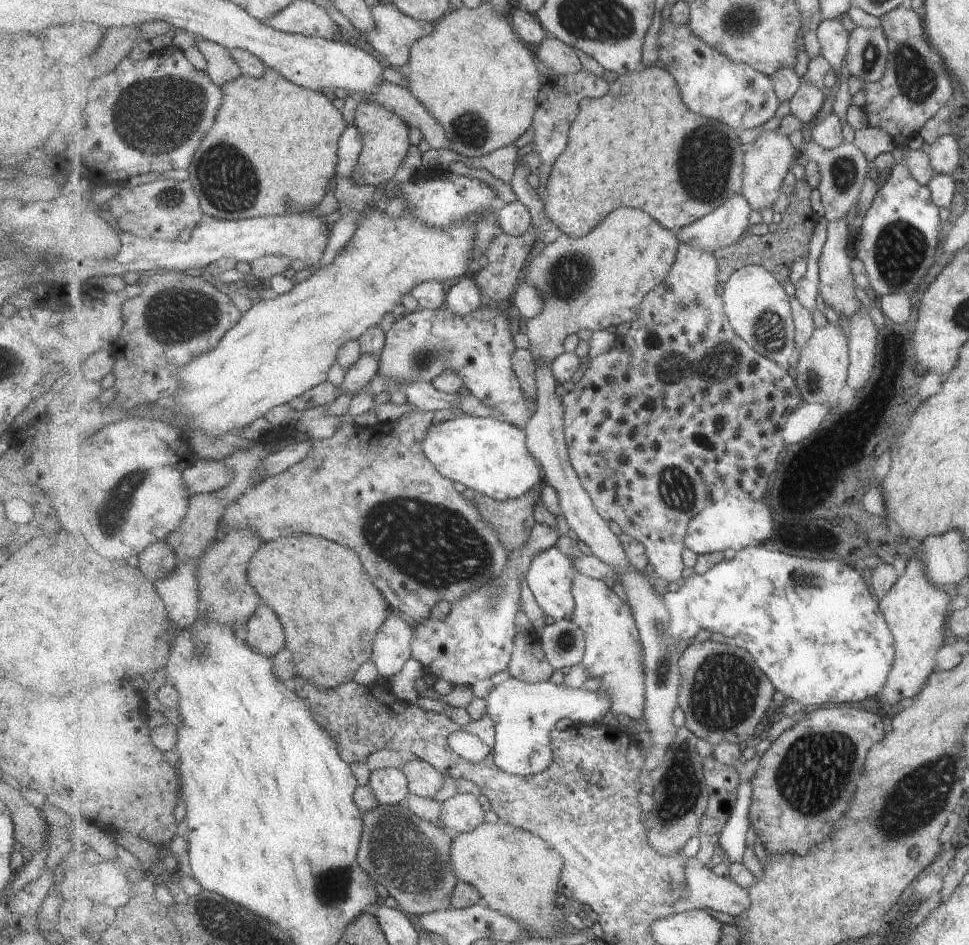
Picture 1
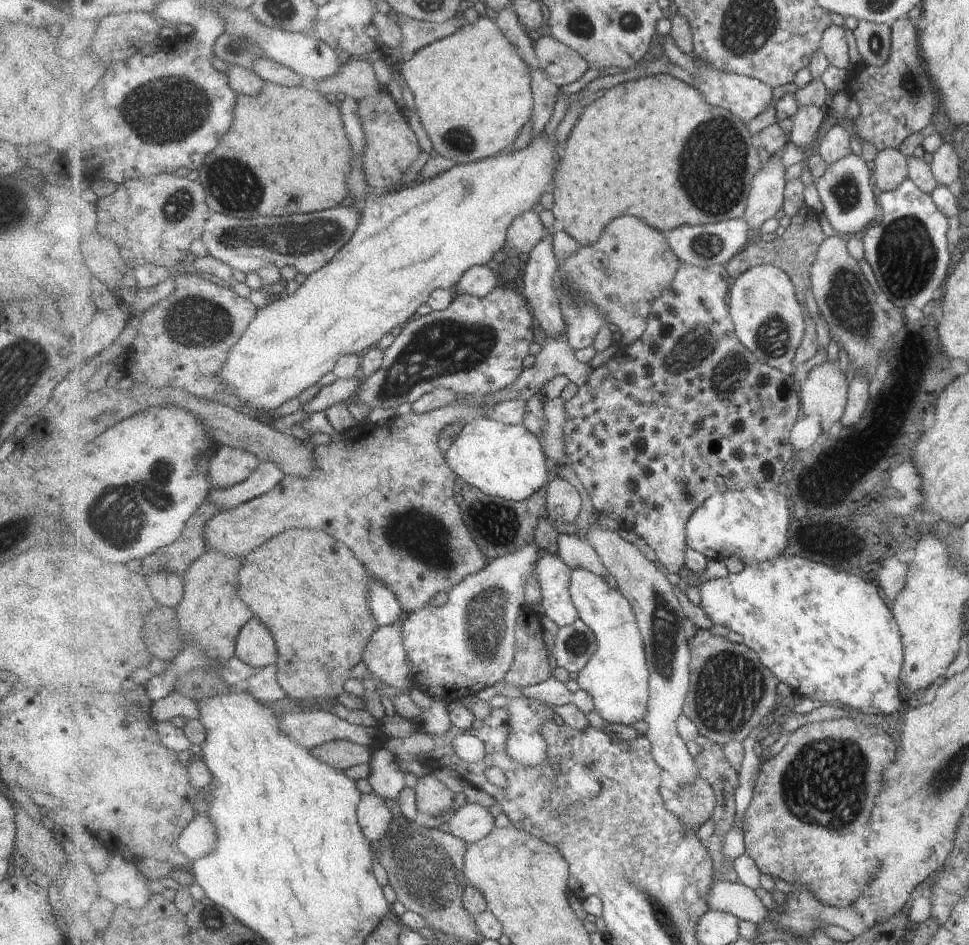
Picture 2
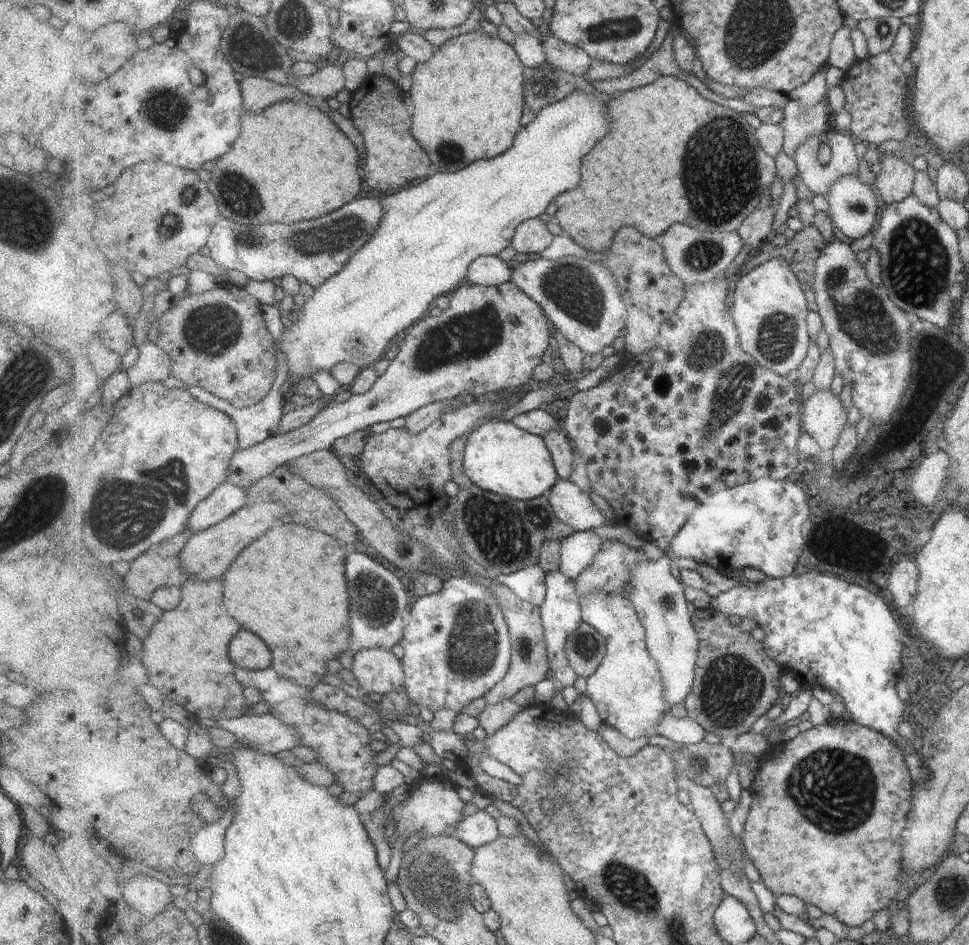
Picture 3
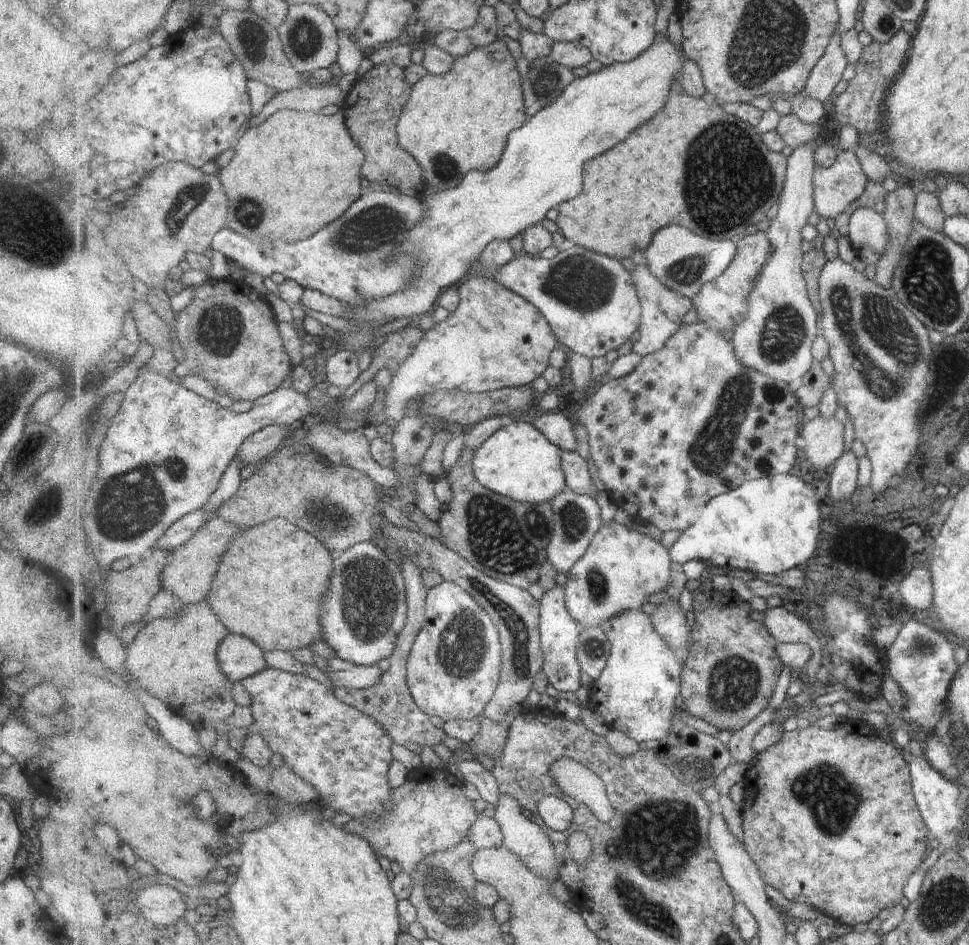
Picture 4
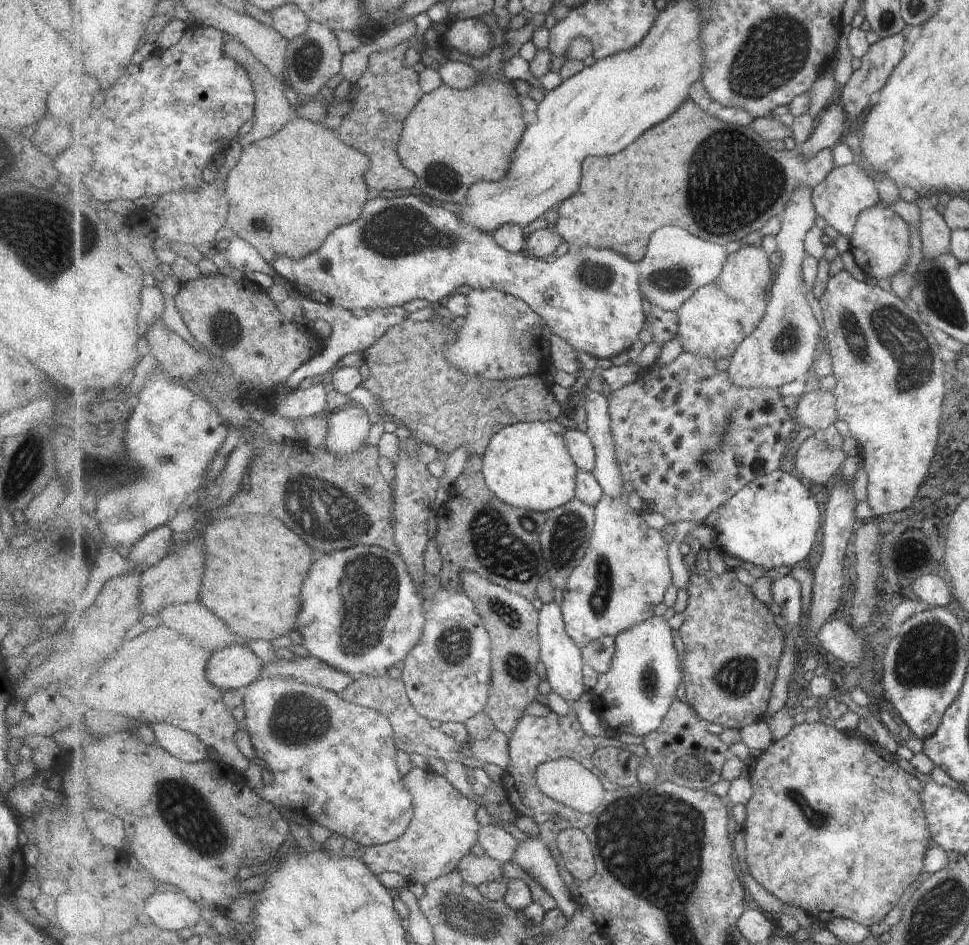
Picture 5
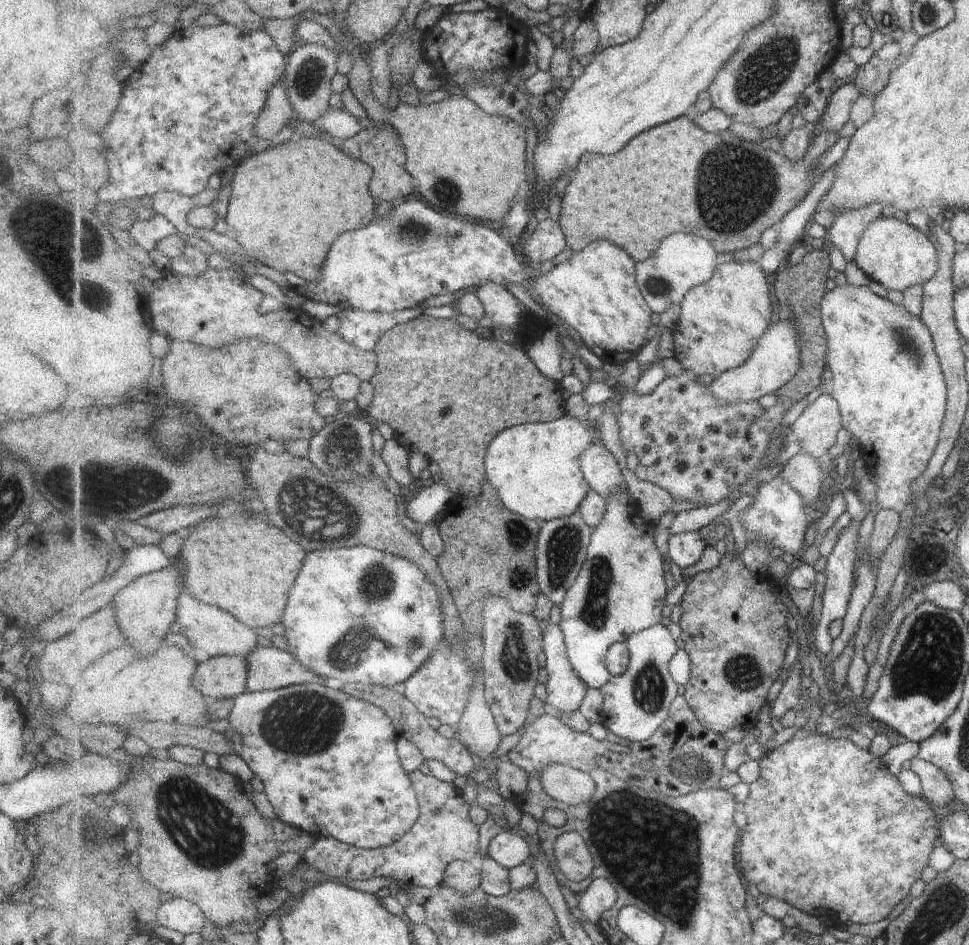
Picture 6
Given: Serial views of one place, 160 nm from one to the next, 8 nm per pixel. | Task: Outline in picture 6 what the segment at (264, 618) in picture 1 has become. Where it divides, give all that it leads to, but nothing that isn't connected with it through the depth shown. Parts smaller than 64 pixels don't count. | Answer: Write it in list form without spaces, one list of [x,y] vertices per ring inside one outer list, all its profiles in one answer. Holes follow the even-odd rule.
[[[237,655],[210,657],[198,664],[194,676],[198,688],[212,702],[236,698],[248,692],[248,661]]]

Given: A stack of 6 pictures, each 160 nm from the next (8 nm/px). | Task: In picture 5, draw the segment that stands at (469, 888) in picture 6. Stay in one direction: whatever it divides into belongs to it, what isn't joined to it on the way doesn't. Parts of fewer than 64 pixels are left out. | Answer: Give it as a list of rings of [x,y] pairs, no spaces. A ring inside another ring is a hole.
[[[469,854],[465,856],[458,867],[461,875],[469,884],[481,885],[486,882],[497,882],[497,880],[509,880],[502,870],[503,862],[491,858],[491,856],[480,856]]]

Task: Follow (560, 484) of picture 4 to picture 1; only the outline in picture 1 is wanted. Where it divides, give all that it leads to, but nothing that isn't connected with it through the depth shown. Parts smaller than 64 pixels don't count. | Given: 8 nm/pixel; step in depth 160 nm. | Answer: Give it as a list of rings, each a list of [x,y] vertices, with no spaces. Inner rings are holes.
[[[458,413],[429,428],[423,438],[421,452],[435,464],[441,476],[505,502],[520,498],[544,484],[542,468],[527,448],[526,441],[524,429],[518,429],[509,422]]]

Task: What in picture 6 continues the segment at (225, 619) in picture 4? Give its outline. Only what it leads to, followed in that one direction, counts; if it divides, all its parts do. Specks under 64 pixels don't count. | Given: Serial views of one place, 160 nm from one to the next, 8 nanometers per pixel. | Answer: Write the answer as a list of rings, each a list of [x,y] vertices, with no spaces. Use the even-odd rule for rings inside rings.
[[[233,515],[230,518],[209,517],[178,532],[182,539],[179,552],[184,564],[185,591],[201,602],[223,608],[251,628],[270,628],[281,623],[287,596],[308,552],[267,520]]]

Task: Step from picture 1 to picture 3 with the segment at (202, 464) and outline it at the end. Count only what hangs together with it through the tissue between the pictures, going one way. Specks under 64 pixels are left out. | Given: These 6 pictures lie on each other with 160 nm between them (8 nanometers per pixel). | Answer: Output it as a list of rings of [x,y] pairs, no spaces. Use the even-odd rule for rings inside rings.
[[[507,282],[497,287],[483,287],[467,284],[450,294],[452,306],[438,316],[424,317],[419,323],[409,328],[402,336],[403,344],[392,359],[389,366],[377,382],[365,394],[354,394],[341,404],[329,404],[321,410],[309,424],[301,426],[284,435],[273,435],[262,443],[251,448],[237,451],[230,462],[229,482],[246,490],[253,487],[262,478],[275,472],[281,465],[287,465],[301,456],[321,450],[329,450],[333,444],[353,432],[372,428],[375,424],[391,422],[395,418],[403,418],[428,406],[437,400],[447,401],[455,396],[473,395],[475,398],[486,398],[493,394],[517,389],[525,384],[533,385],[533,372],[539,366],[543,354],[549,351],[549,340],[553,335],[551,323],[543,308],[531,298],[515,282]]]

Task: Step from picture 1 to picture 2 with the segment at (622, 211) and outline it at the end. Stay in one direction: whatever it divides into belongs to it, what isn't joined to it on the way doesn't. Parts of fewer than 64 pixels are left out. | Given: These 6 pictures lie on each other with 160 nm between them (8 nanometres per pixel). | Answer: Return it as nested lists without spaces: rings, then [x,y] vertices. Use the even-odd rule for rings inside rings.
[[[619,218],[611,222],[611,228],[603,234],[603,240],[599,238],[596,244],[582,247],[575,256],[567,260],[559,261],[558,276],[565,282],[565,286],[571,290],[571,294],[579,294],[587,302],[593,302],[597,306],[599,316],[605,316],[605,322],[619,327],[622,334],[622,345],[633,344],[647,331],[648,320],[651,315],[651,304],[663,296],[665,290],[671,288],[675,274],[679,271],[681,260],[671,249],[665,234],[655,228],[647,228],[647,224],[639,218]],[[567,324],[563,334],[547,335],[547,340],[536,358],[536,366],[526,369],[513,386],[501,392],[477,395],[481,400],[477,408],[469,404],[455,404],[425,414],[411,411],[403,416],[393,416],[383,426],[364,422],[343,432],[339,440],[311,448],[313,472],[307,478],[284,476],[282,482],[271,492],[253,498],[247,504],[241,504],[233,510],[217,513],[205,524],[205,543],[210,550],[219,550],[225,556],[247,556],[255,548],[271,540],[271,536],[275,534],[293,528],[325,530],[331,532],[331,536],[343,540],[355,552],[355,557],[359,556],[358,560],[368,572],[395,592],[404,614],[427,606],[435,594],[441,591],[449,592],[467,576],[481,572],[490,562],[487,556],[481,554],[479,544],[473,540],[471,530],[467,528],[459,506],[455,506],[453,486],[459,477],[449,468],[445,455],[439,447],[439,434],[442,434],[449,424],[455,422],[466,424],[483,417],[489,404],[499,404],[503,400],[514,399],[526,402],[531,396],[541,393],[551,380],[560,375],[566,375],[579,388],[584,387],[594,372],[591,366],[577,360],[567,337]]]

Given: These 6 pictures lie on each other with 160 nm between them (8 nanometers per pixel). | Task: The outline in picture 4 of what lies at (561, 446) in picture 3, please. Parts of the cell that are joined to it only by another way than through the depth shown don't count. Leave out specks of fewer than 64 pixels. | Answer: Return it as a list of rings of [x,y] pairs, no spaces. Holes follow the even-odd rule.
[[[562,449],[561,460],[567,488],[577,492],[577,494],[595,497],[598,492],[593,480],[591,480],[591,474],[587,470],[587,462],[579,454]]]

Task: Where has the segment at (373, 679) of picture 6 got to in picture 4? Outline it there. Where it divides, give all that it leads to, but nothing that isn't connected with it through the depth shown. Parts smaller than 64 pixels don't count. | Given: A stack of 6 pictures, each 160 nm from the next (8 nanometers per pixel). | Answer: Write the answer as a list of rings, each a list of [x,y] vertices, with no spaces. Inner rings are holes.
[[[369,542],[357,544],[335,558],[329,592],[323,600],[323,639],[336,653],[360,666],[390,659],[407,625],[406,580],[395,556]]]

